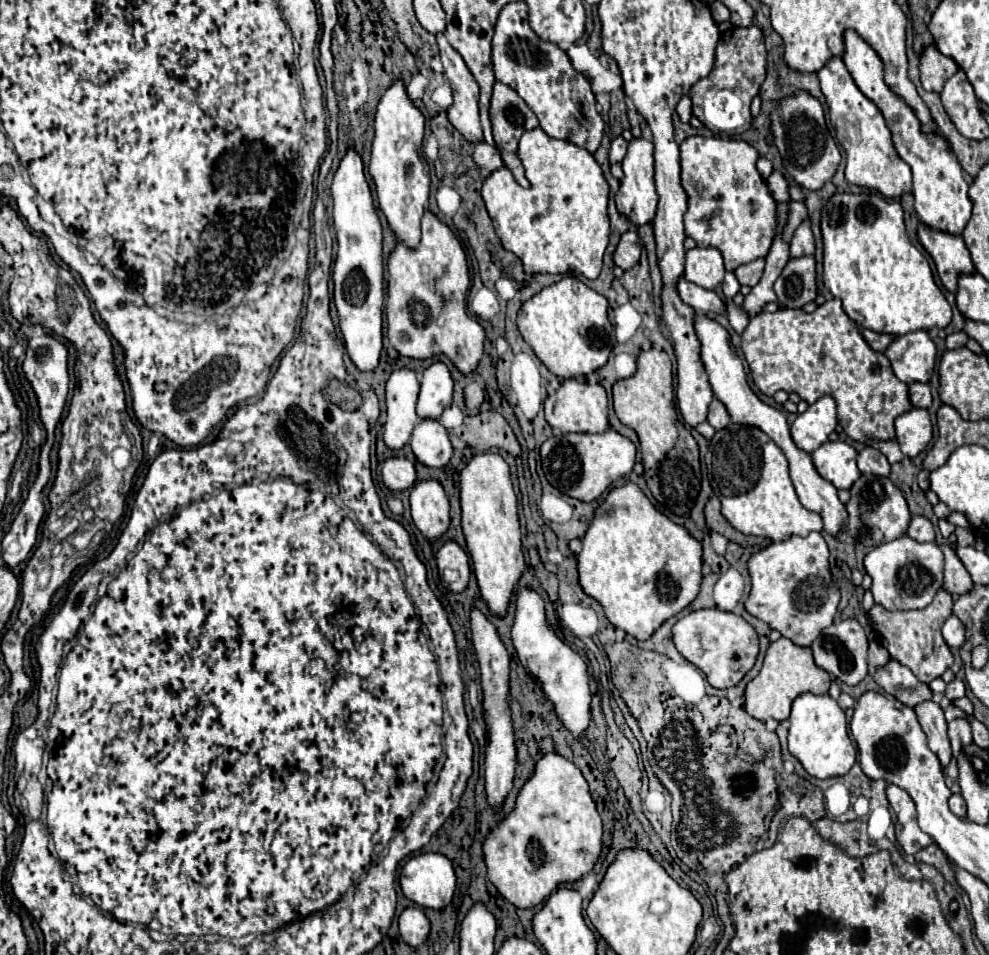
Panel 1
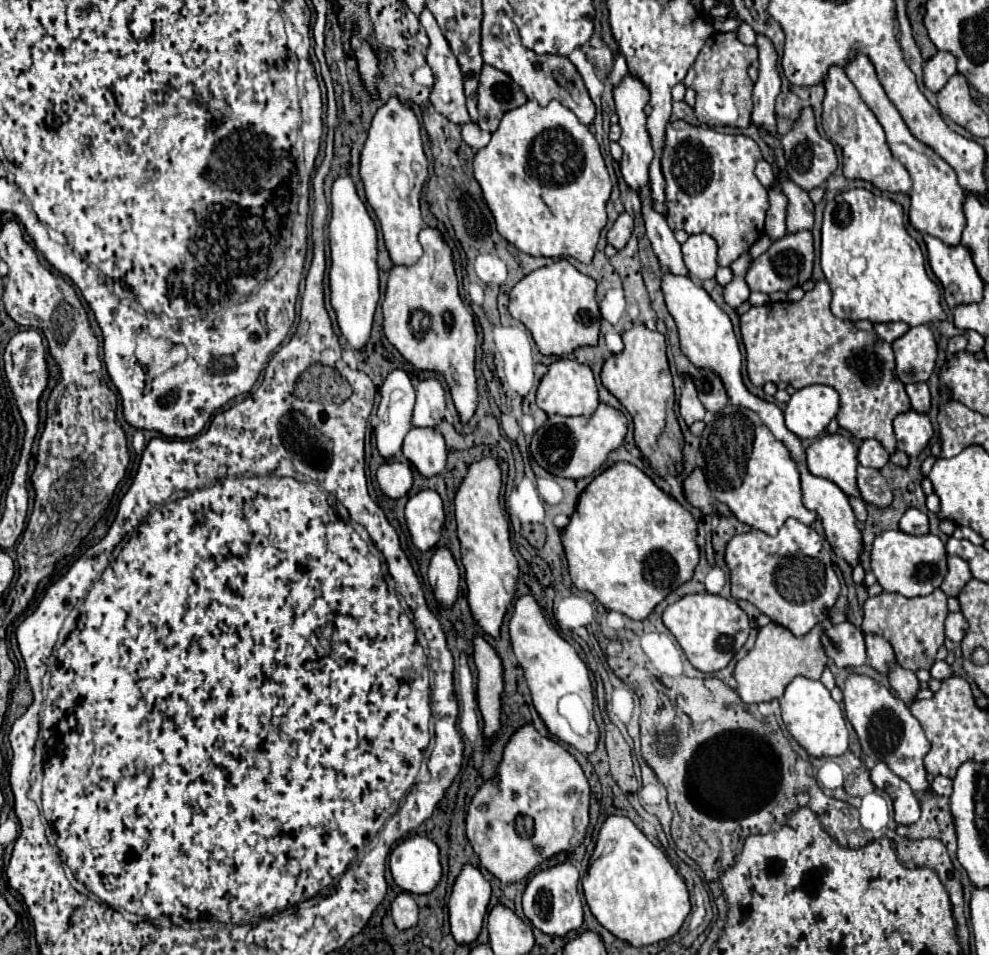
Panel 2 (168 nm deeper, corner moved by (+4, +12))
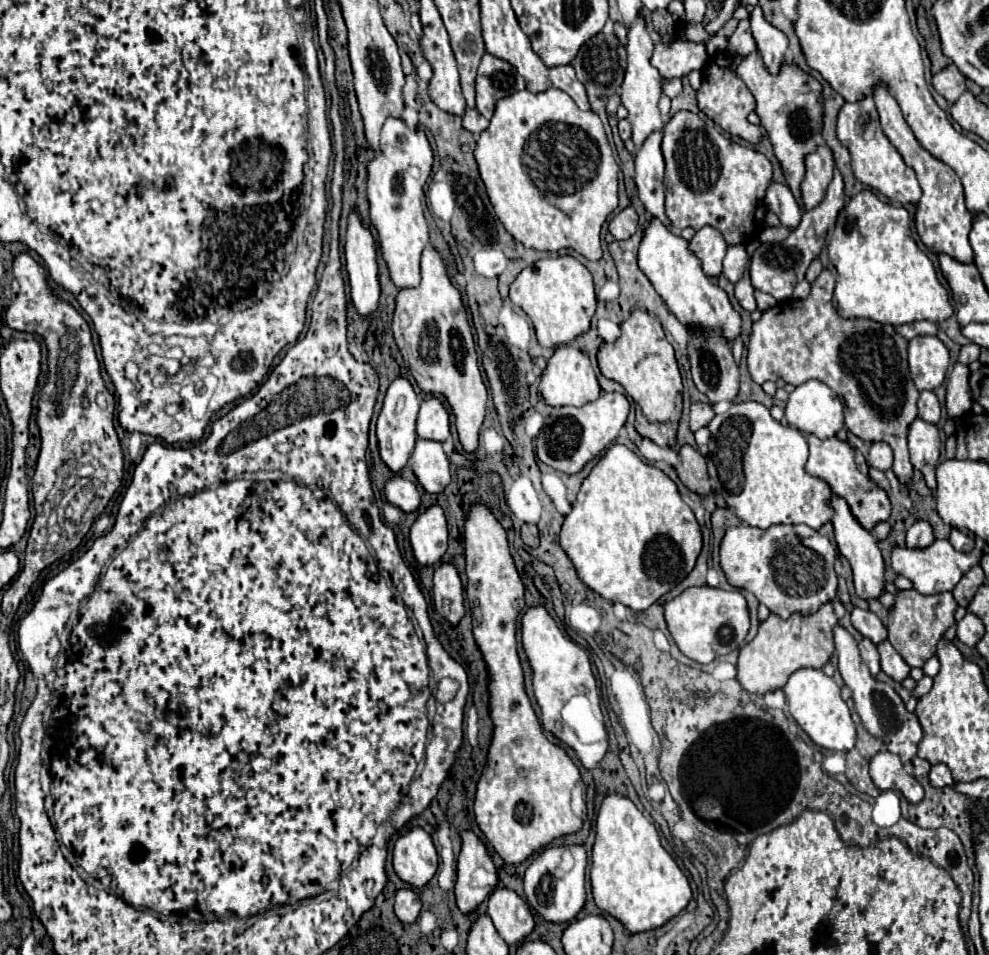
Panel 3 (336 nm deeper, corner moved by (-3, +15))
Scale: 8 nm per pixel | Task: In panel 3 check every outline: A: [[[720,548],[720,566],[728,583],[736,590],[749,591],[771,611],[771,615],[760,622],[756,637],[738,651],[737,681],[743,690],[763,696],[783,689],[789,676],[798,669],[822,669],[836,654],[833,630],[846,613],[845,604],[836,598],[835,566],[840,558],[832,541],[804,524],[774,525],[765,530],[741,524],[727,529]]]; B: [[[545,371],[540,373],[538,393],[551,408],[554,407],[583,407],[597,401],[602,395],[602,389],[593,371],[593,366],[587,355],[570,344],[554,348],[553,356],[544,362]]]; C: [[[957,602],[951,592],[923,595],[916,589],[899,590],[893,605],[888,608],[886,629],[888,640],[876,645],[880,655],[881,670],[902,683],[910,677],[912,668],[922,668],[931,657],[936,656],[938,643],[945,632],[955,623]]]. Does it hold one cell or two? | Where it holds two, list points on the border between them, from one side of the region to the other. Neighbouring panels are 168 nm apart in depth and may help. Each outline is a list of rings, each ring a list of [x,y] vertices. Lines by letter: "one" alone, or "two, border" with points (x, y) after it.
A: two, border (836, 599), (825, 602), (810, 615), (801, 615), (797, 612), (782, 618), (771, 613)
B: one
C: two, border (888, 639), (894, 650), (911, 668)

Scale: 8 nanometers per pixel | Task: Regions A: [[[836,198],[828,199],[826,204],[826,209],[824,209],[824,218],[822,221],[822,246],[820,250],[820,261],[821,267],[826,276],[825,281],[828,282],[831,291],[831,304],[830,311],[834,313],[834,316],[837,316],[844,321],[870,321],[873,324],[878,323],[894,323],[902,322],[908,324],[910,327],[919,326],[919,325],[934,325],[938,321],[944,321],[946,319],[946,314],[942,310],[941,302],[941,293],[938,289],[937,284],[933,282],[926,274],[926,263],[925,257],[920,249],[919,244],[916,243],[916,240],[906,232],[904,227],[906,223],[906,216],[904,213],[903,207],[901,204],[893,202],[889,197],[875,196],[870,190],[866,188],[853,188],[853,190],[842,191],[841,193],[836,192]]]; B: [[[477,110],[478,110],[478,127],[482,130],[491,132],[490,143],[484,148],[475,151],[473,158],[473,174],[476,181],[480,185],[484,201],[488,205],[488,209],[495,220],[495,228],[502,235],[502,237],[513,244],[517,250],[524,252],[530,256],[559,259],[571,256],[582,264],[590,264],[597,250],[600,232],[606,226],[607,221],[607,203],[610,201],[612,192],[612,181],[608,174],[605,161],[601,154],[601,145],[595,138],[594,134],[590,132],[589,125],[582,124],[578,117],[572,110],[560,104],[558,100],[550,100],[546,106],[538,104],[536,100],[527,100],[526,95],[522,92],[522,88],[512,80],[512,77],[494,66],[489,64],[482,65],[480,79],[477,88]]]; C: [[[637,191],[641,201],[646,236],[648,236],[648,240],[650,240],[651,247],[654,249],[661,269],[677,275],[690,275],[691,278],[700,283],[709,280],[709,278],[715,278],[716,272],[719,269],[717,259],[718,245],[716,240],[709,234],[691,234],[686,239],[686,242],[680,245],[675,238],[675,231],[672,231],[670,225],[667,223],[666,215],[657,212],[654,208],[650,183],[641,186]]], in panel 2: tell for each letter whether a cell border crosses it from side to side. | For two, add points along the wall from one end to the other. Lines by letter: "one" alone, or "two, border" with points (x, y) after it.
A: one
B: two, border (527, 100), (510, 109), (499, 120), (497, 127), (491, 133)
C: two, border (681, 245), (682, 261), (689, 274)

